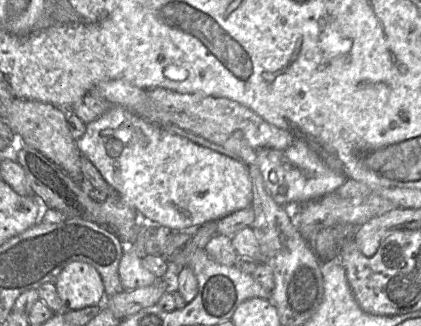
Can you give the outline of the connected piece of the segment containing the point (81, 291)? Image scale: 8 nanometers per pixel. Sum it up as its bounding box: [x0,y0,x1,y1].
[55,262,105,310]

